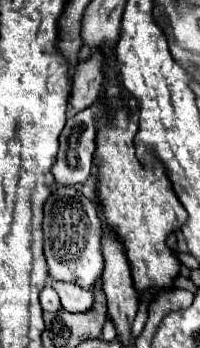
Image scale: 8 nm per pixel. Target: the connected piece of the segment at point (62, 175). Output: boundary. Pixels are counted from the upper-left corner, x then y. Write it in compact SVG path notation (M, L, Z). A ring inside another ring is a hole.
M90 107L66 121L60 135L60 151L52 165L52 175L60 185L78 185L90 177L96 151L94 137L96 127Z

